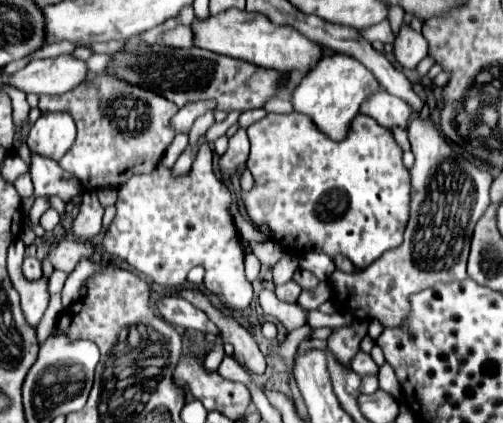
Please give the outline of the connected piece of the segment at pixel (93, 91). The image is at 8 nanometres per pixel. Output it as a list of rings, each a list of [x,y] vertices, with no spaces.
[[[95,76],[69,94],[41,96],[39,108],[41,112],[67,110],[73,116],[77,124],[77,138],[59,164],[63,170],[75,174],[85,190],[121,186],[135,174],[149,174],[173,142],[175,132],[171,128],[171,118],[179,110],[177,104],[161,98],[159,94],[105,76]]]

